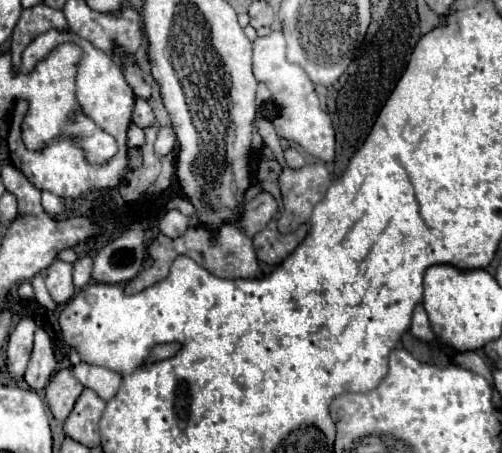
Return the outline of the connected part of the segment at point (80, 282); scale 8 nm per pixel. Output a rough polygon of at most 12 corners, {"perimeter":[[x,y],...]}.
{"perimeter":[[73,264],[73,283],[77,289],[88,284],[92,269]]}

